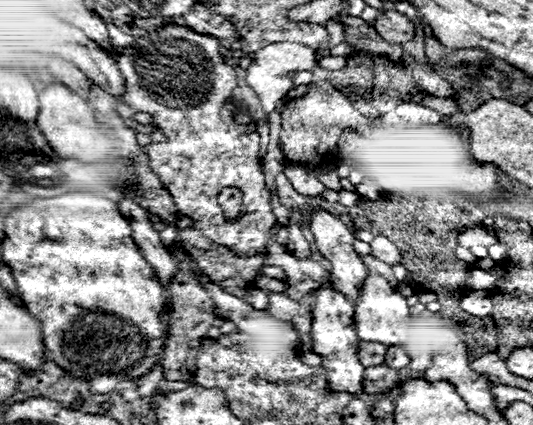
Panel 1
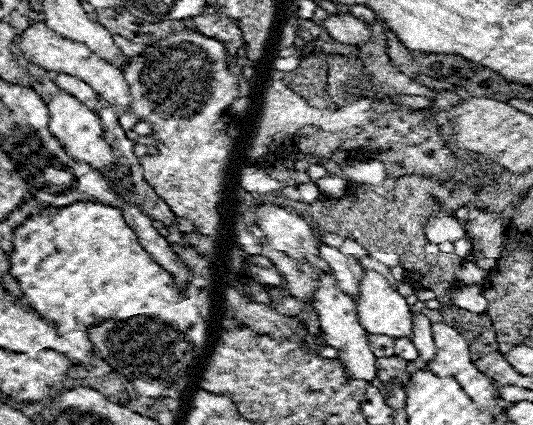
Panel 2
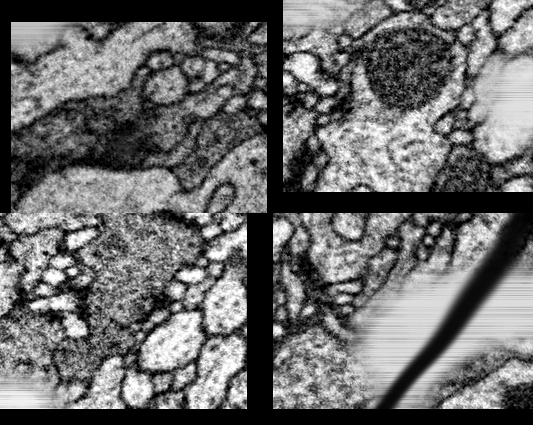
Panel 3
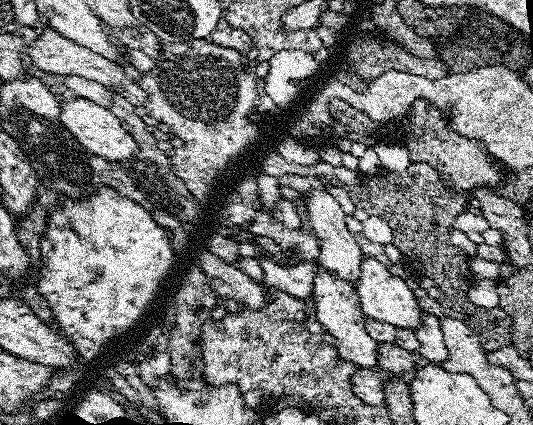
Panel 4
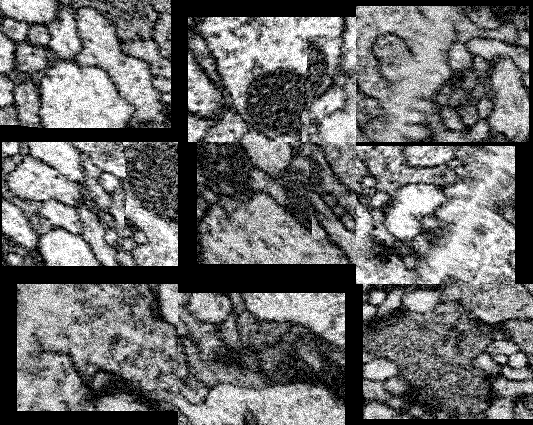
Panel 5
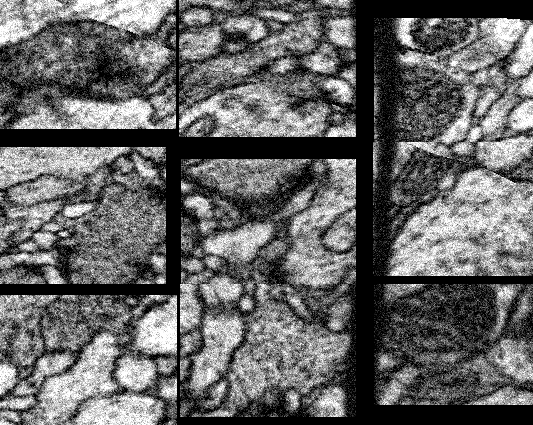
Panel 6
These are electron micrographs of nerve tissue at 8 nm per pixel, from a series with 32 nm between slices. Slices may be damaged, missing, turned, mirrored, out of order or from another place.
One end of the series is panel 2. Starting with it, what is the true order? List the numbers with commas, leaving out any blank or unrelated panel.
2, 1, 4, 5, 3, 6

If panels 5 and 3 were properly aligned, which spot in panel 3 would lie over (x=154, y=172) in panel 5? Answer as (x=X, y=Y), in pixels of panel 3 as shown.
(x=423, y=58)

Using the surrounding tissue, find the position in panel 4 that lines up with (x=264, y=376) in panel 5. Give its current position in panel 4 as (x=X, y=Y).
(x=440, y=62)

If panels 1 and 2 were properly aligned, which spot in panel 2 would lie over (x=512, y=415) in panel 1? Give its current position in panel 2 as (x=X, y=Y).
(x=520, y=415)

